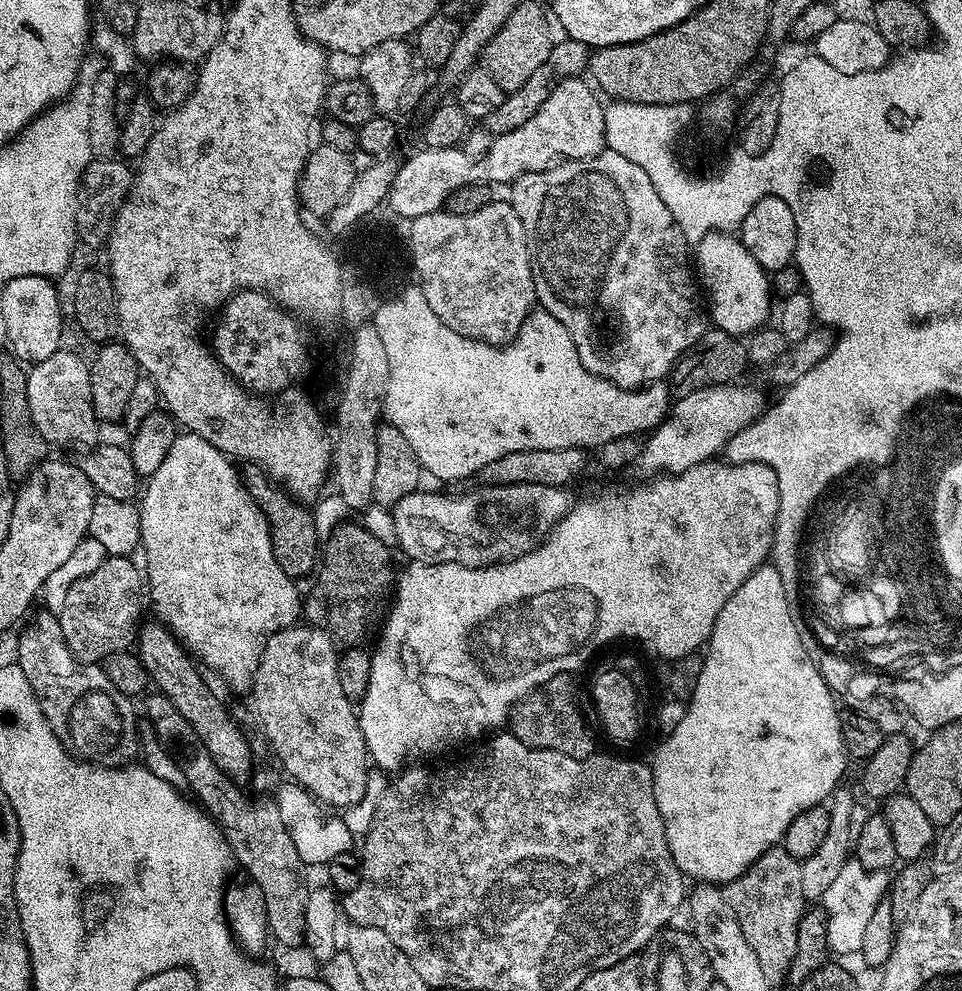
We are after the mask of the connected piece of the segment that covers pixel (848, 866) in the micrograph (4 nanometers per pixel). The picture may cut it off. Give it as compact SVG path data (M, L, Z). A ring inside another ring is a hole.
M850 858L842 866L838 878L826 890L822 897L822 907L828 916L828 947L833 953L848 956L859 953L862 938L866 935L866 926L870 922L878 902L882 902L888 895L890 876L887 871L871 872L862 866L855 858Z

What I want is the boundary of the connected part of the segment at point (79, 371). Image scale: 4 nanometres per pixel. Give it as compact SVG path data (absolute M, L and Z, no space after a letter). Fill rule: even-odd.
M59 350L40 364L31 365L28 372L28 384L27 397L29 398L32 424L49 446L56 447L57 444L60 448L76 448L81 444L82 449L88 450L97 443L96 424L98 425L98 417L92 401L92 373L86 360L75 356L72 352Z

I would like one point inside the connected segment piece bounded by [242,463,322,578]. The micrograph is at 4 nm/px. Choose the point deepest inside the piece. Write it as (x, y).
(296, 543)

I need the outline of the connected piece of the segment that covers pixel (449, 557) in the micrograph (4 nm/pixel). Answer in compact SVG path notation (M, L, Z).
M484 484L479 487L472 488L469 492L462 493L461 496L443 496L440 492L424 492L425 490L406 494L406 498L402 498L402 502L398 502L392 508L394 534L399 551L404 551L409 556L407 558L409 561L418 564L461 564L467 568L485 568L491 564L503 564L505 560L525 556L528 552L534 551L539 544L543 544L549 532L572 509L574 503L573 497L568 497L569 489L567 487L555 488L554 486L538 486L537 484Z

